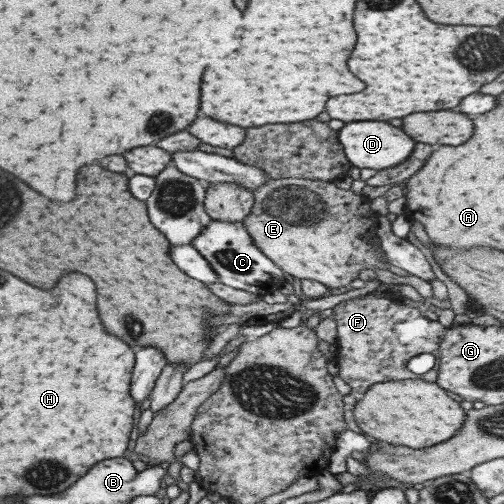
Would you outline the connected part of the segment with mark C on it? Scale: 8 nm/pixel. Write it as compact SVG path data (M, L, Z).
M211 219L205 230L193 238L191 245L214 269L219 282L232 288L263 296L278 291L280 286L284 286L287 282L285 272L254 244L242 222Z

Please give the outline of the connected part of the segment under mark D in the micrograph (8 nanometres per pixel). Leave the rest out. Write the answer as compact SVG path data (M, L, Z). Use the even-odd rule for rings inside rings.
M376 120L349 122L344 124L338 133L347 159L360 169L374 168L382 171L405 162L410 152L414 150L414 140L410 140L410 136L404 134L400 127L390 126L388 122L376 122Z

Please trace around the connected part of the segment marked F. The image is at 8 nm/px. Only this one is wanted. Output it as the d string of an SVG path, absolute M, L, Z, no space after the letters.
M367 291L345 296L333 309L333 317L337 325L337 352L334 361L339 368L339 376L352 389L353 394L366 393L368 388L381 382L404 380L406 378L422 378L426 382L434 383L439 373L438 363L427 373L418 375L412 373L408 368L408 362L419 354L432 354L439 359L439 341L442 341L447 328L429 314L429 312L418 305L411 303L406 305L400 302L399 295L395 299L391 297L380 297L368 294Z

